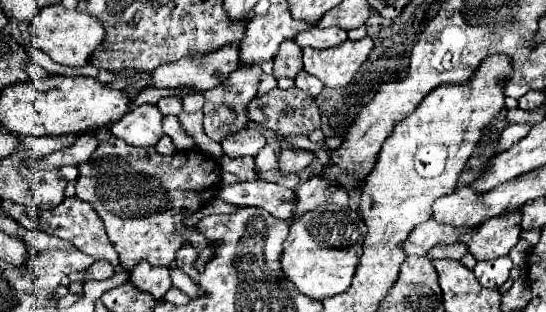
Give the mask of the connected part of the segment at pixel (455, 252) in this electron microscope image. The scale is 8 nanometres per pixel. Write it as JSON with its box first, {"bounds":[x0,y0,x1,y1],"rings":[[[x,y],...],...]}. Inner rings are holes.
{"bounds":[426,244,466,260],"rings":[[[438,244],[434,246],[426,258],[428,260],[442,260],[442,258],[448,258],[448,260],[460,260],[462,256],[466,254],[466,246],[464,244]]]}

